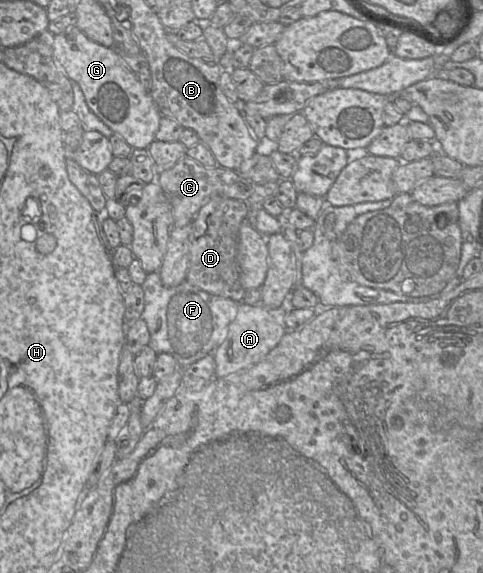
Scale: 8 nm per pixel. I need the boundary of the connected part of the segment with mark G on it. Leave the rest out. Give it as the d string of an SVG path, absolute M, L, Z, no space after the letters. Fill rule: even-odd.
M76 26L53 38L53 56L65 75L81 88L89 109L113 133L120 135L133 149L147 149L155 140L160 114L149 91L112 47L90 40Z

